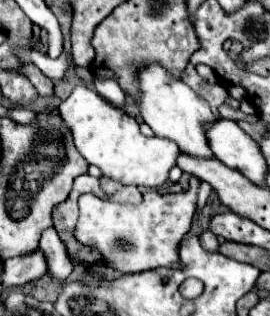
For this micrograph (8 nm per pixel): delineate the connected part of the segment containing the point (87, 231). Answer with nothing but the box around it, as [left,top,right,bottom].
[72,176,199,273]

